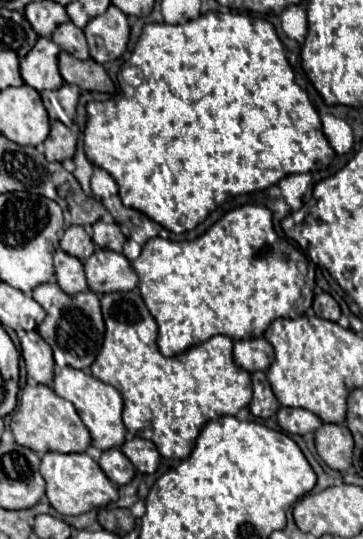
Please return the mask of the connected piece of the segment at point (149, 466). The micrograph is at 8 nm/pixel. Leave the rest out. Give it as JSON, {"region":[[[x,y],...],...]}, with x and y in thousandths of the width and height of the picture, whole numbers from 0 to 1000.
{"region":[[[369,809],[353,820],[342,820],[331,835],[369,861],[369,868],[391,879],[424,879],[435,861],[441,861],[441,842],[413,816]]]}

